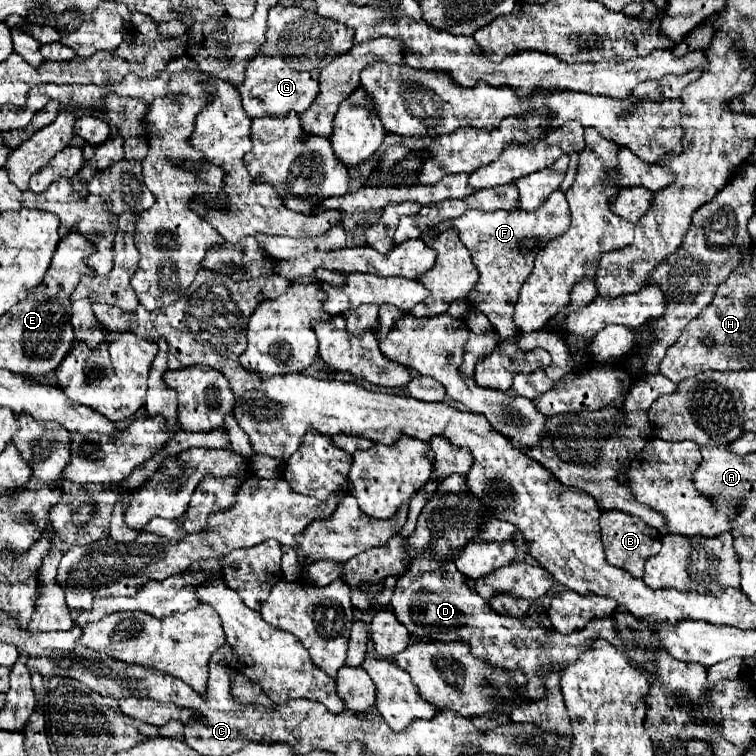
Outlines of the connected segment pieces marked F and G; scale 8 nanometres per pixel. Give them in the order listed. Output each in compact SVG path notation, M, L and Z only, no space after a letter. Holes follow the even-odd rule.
M556 189L544 205L540 205L536 211L468 211L464 217L456 217L456 221L448 221L446 225L454 225L460 233L460 241L466 245L466 249L472 253L473 263L479 272L478 283L468 295L468 301L474 309L482 311L490 323L498 329L500 337L510 337L516 333L516 325L512 321L514 303L520 293L520 287L524 285L528 273L532 271L536 249L526 249L526 241L534 241L536 245L544 245L548 239L558 237L568 231L570 225L570 209L566 203L566 197L560 189Z
M274 5L268 13L266 42L261 52L246 63L244 81L238 85L242 106L250 119L254 117L284 117L290 111L302 113L308 109L318 91L318 75L340 53L352 47L352 29L344 23L316 17L298 5ZM280 43L294 43L294 50L280 50Z

